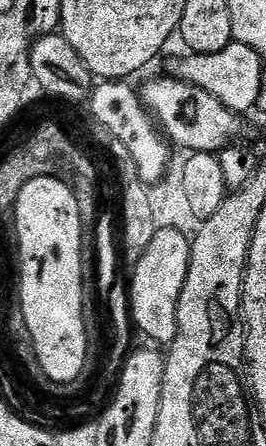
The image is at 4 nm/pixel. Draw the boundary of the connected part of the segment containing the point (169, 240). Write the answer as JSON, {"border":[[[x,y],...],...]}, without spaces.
{"border":[[[156,228],[149,247],[145,247],[145,255],[134,262],[132,269],[135,270],[129,278],[130,320],[134,328],[139,328],[151,340],[148,342],[156,346],[170,346],[177,335],[177,307],[185,279],[189,275],[190,258],[190,237],[186,237],[181,231]]]}

